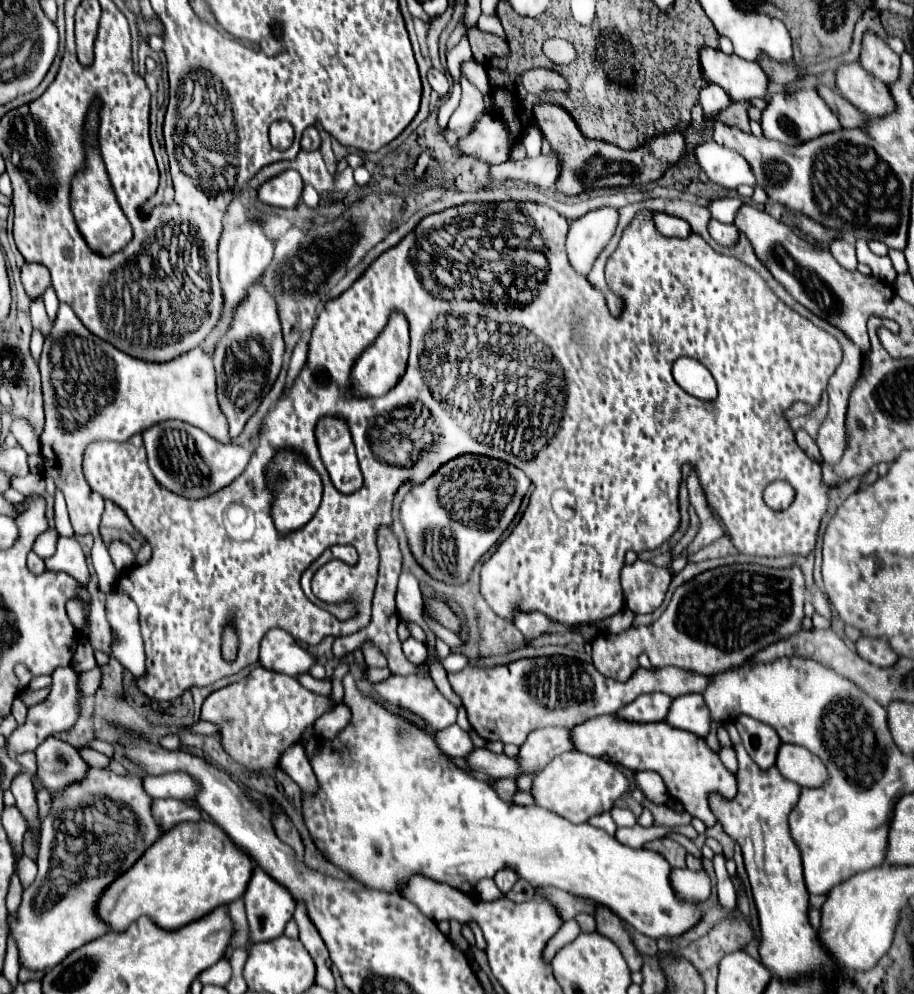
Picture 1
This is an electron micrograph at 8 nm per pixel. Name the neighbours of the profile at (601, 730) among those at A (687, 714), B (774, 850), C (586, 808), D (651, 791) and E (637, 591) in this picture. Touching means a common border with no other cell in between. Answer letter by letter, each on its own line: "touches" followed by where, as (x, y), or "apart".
A: touches (685, 729)
B: touches (722, 795)
C: touches (597, 756)
D: touches (660, 776)
E: apart

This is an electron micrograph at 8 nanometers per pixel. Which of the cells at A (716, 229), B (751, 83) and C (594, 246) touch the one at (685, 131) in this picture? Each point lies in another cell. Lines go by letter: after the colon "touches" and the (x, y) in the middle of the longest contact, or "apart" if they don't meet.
A: apart
B: touches (740, 100)
C: apart

